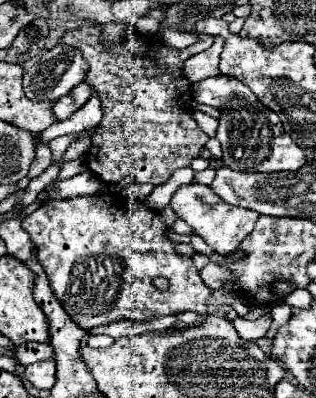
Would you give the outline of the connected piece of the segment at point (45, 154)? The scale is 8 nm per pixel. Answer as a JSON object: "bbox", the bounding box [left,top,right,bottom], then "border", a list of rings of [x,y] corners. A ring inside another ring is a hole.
{"bbox":[28,143,50,177],"border":[[[40,143],[40,145],[36,147],[36,163],[32,163],[28,175],[30,175],[30,177],[40,175],[48,165],[50,165],[50,145],[48,145],[48,143]]]}

